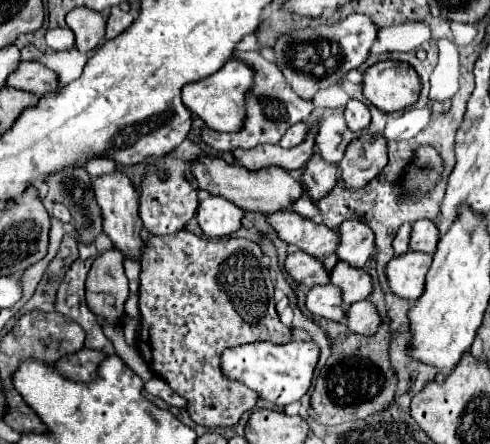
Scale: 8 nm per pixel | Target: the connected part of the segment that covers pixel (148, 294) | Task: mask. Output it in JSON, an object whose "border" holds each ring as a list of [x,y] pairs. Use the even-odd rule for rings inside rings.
{"border":[[[181,230],[173,236],[151,236],[143,250],[139,288],[141,330],[137,350],[151,370],[189,402],[189,416],[201,426],[233,426],[239,422],[243,412],[255,408],[257,404],[257,394],[253,394],[253,390],[241,386],[241,382],[229,382],[223,378],[219,356],[225,348],[261,340],[277,344],[291,340],[291,328],[283,326],[275,312],[273,282],[269,278],[269,270],[261,266],[261,258],[263,254],[259,246],[251,240],[229,238],[213,242],[203,240],[187,230]]]}

